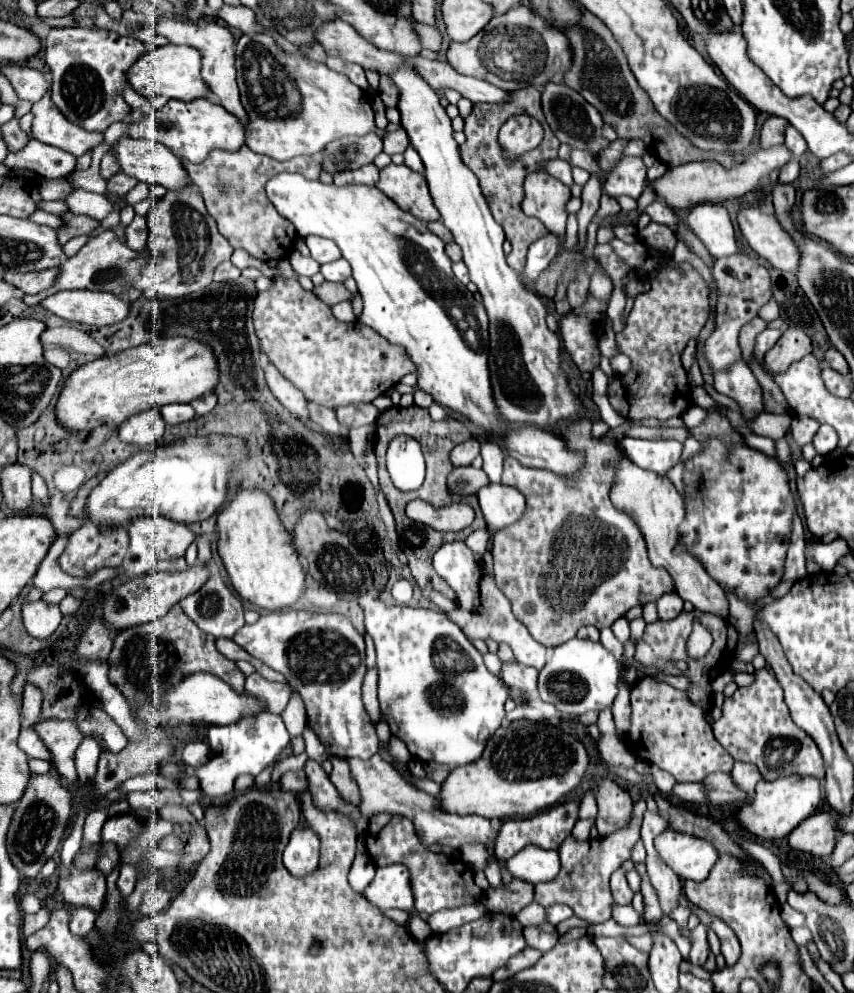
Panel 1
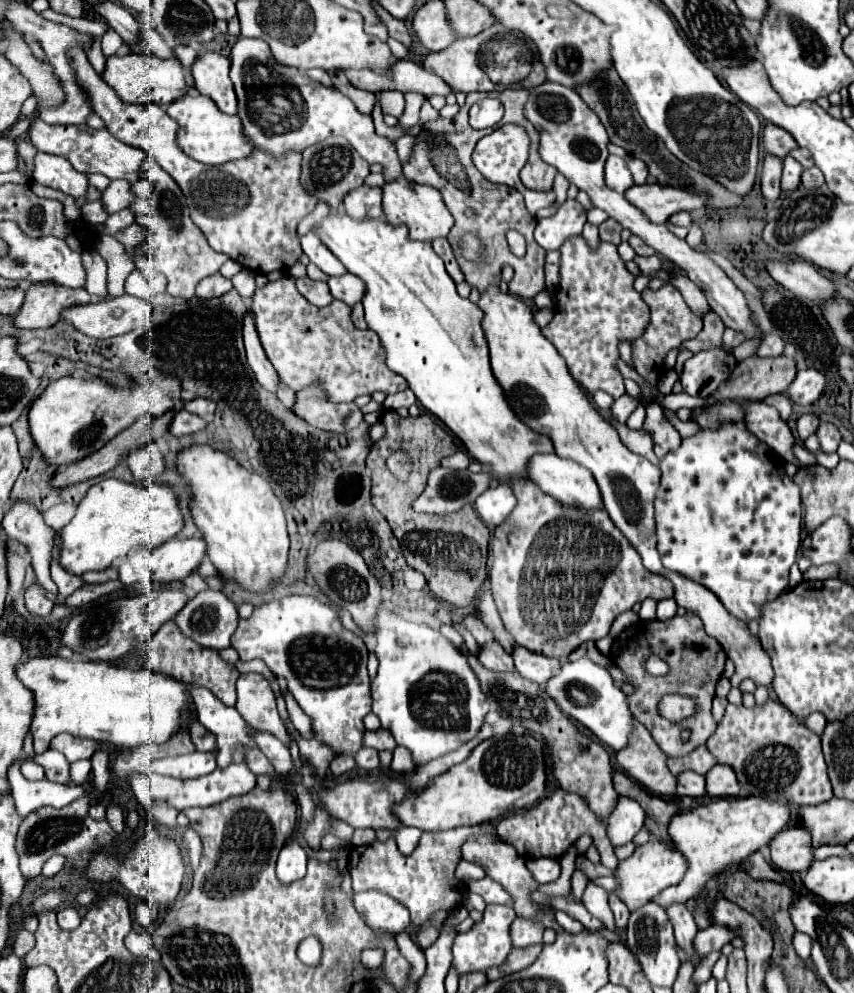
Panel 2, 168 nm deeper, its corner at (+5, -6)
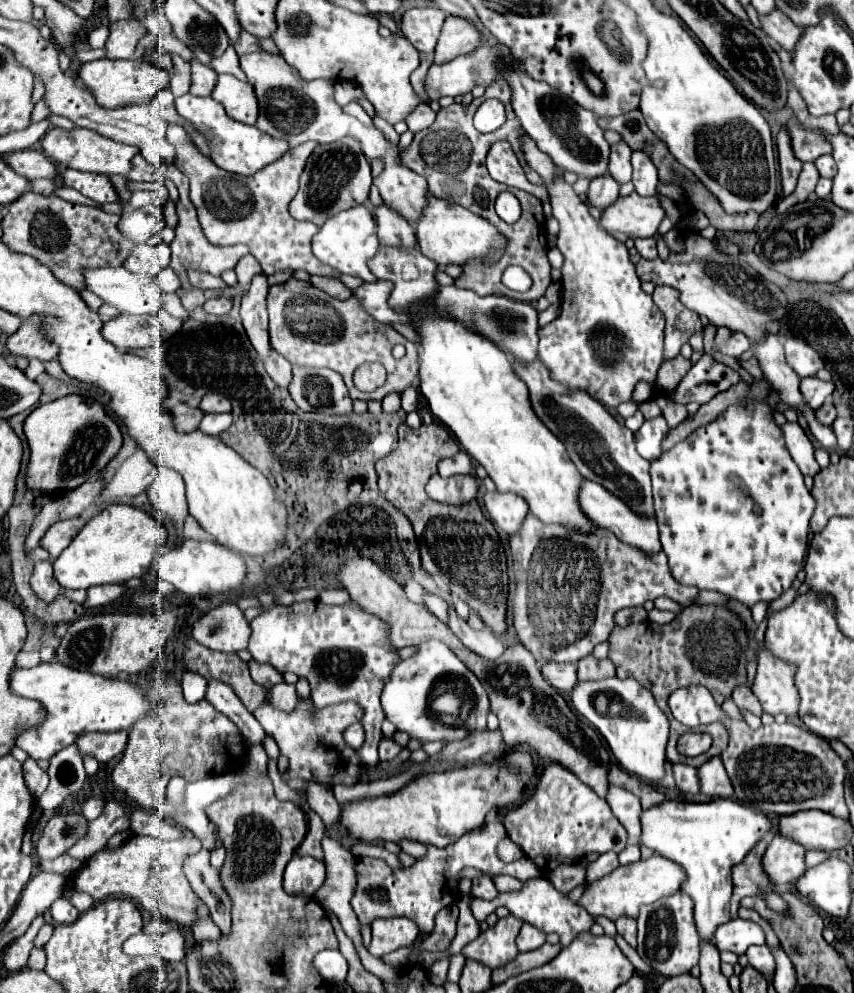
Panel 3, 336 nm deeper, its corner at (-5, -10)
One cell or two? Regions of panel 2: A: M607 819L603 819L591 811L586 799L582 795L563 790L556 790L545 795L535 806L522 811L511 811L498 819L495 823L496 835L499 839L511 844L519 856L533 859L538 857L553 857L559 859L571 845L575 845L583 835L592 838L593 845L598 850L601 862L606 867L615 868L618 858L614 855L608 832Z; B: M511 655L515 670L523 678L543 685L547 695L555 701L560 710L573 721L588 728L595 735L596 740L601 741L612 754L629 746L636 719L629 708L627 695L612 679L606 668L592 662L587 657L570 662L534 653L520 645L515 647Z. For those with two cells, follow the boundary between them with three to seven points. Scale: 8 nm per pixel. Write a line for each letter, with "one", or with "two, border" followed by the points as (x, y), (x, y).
A: one
B: two, border (564, 660), (558, 671), (545, 685)

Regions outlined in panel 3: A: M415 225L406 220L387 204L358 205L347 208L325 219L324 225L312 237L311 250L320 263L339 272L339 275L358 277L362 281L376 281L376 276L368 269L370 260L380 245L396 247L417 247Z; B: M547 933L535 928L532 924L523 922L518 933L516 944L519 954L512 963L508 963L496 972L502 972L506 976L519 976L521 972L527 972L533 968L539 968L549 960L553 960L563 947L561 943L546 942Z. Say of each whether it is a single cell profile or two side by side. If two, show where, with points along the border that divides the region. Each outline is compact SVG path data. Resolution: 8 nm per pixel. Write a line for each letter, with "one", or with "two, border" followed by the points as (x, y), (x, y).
A: two, border (370, 206), (369, 210), (372, 221), (375, 224), (376, 238), (381, 244)
B: two, border (546, 942), (534, 949), (519, 953)

